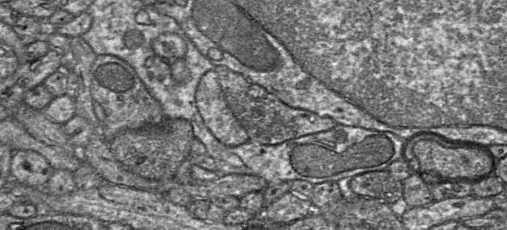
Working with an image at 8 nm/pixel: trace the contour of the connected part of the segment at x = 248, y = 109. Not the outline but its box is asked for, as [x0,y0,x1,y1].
[214,66,337,145]

